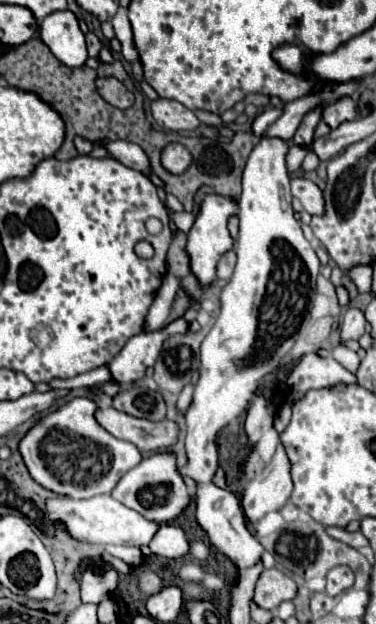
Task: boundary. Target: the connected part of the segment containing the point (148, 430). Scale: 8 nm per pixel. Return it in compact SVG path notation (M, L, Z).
M96 408L96 422L120 440L128 440L138 446L140 452L166 450L176 442L178 428L174 422L148 422L144 418L132 418L130 414L118 412L116 408Z

